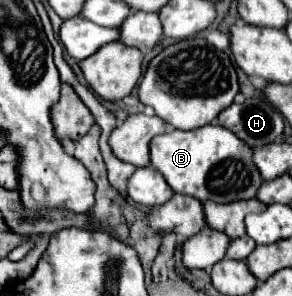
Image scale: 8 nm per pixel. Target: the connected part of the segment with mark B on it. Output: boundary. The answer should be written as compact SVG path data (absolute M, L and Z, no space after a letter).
M210 123L206 127L198 127L194 131L168 131L164 135L158 135L150 143L150 155L152 165L164 175L166 183L174 193L184 193L190 197L196 197L198 201L216 201L216 203L232 203L240 199L254 199L256 191L264 183L260 177L260 171L252 163L252 147L248 147L244 141L240 141L230 129L222 129L222 125Z

